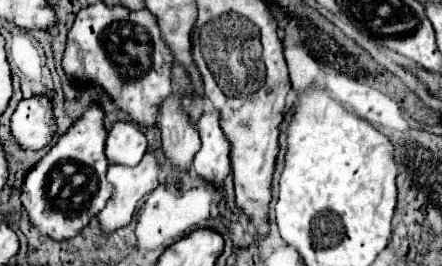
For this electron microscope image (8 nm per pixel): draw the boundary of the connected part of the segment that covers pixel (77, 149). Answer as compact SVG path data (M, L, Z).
M94 101L26 175L20 199L32 225L36 225L44 235L58 241L70 239L104 209L112 193L112 187L106 181L106 169L110 165L104 153L106 135L104 111Z

